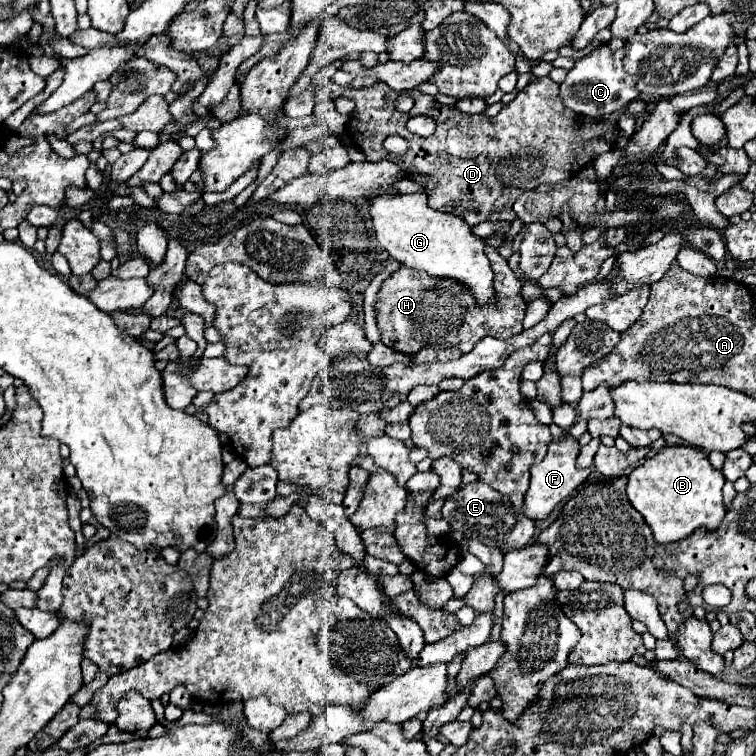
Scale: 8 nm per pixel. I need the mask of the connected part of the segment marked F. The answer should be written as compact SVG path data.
M564 434L562 438L548 444L548 454L544 456L542 462L530 466L530 488L524 498L528 518L532 520L546 518L558 502L566 500L590 476L590 468L582 468L582 470L576 468L578 452L580 452L578 440L572 438L570 434Z

